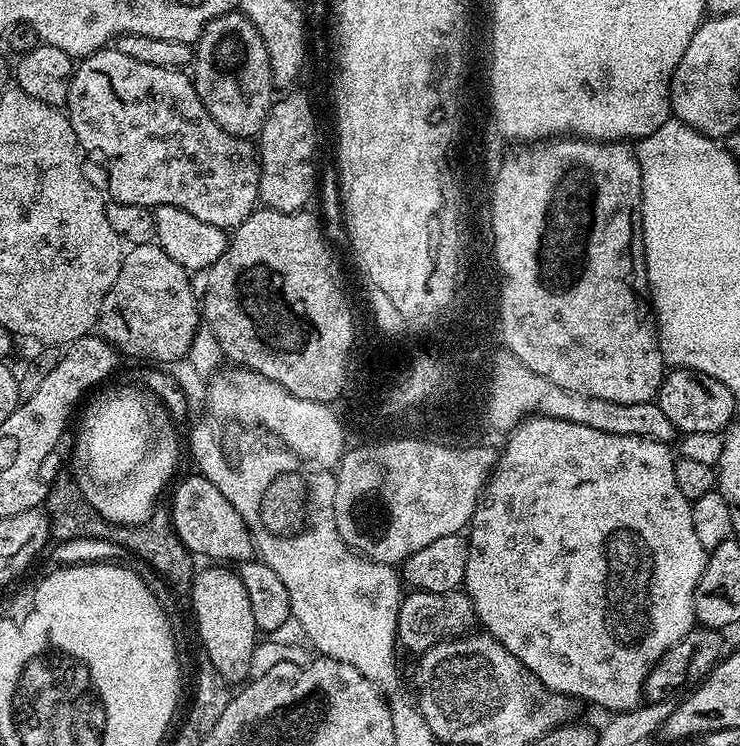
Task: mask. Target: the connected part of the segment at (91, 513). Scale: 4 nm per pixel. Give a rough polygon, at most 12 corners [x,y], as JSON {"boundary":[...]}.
{"boundary":[[75,476],[48,491],[53,541],[109,540],[145,560],[178,595],[194,557],[167,507],[141,524],[109,524]]}

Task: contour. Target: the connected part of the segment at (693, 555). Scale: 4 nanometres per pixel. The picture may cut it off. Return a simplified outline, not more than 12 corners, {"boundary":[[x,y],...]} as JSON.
{"boundary":[[531,418],[462,588],[550,691],[642,704],[709,549],[669,445]]}

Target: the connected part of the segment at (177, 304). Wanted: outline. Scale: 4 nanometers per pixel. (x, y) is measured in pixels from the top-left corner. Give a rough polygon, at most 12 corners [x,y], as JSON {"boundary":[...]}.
{"boundary":[[129,247],[99,335],[152,360],[189,351],[201,321],[189,273]]}

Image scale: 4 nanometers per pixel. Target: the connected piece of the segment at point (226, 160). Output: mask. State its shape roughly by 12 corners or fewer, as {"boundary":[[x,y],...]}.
{"boundary":[[114,46],[66,115],[112,200],[234,230],[258,156],[187,71]]}

